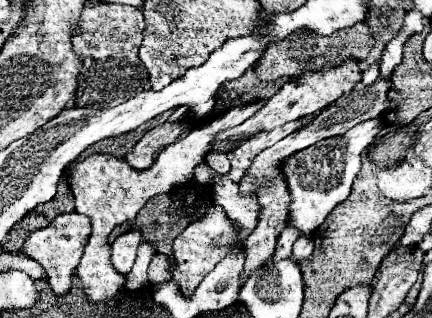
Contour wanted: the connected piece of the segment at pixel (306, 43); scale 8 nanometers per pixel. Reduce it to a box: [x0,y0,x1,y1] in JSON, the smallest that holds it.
[256,20,374,82]

